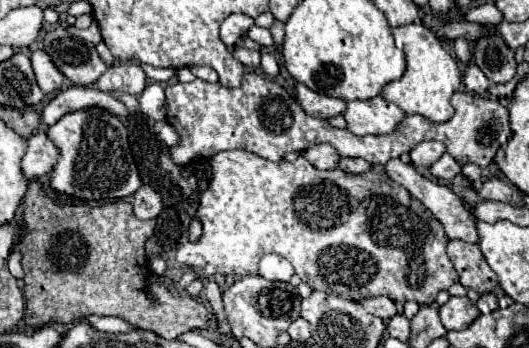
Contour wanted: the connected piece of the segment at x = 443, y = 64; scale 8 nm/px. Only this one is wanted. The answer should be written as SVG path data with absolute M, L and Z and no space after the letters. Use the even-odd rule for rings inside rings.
M412 22L406 26L392 28L392 36L396 40L396 46L406 54L408 66L402 78L384 86L382 96L394 102L398 108L402 108L406 114L420 114L432 122L448 120L452 116L450 98L460 88L460 78L462 78L456 60L444 50L436 34L422 22Z

